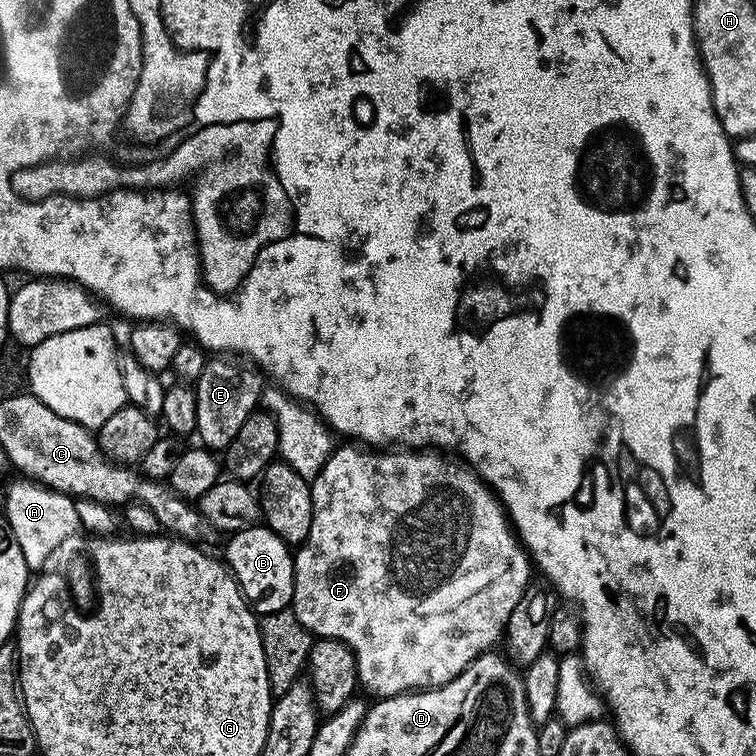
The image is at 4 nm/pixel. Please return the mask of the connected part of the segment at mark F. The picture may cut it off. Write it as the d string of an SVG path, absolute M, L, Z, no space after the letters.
M368 446L348 447L352 448L337 447L335 451L333 451L331 458L326 462L326 466L322 466L322 470L316 475L316 479L311 481L314 518L310 522L310 534L306 538L306 542L299 545L294 552L292 562L292 569L294 570L294 590L292 591L292 603L290 605L292 613L296 615L298 622L302 622L302 626L306 626L312 631L313 637L326 640L340 640L351 650L356 659L356 679L359 687L363 689L363 691L365 688L366 691L373 692L373 697L383 698L385 696L397 696L403 692L415 692L426 688L437 688L446 682L450 682L458 674L462 674L462 670L466 670L466 666L470 666L470 662L474 662L478 659L483 652L493 651L493 649L497 647L496 643L501 643L504 629L508 626L510 610L514 610L514 606L518 606L518 598L522 598L522 594L527 590L530 583L530 577L528 577L530 557L528 553L524 551L524 546L520 543L509 521L508 513L504 511L504 505L501 504L496 493L488 487L486 481L476 473L472 465L465 464L463 460L453 458L451 455L441 454L436 450L373 450Z

